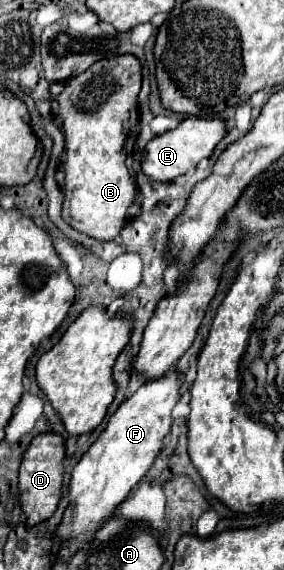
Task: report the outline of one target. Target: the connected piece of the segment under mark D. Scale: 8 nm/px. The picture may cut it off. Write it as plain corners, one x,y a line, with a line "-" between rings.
55,433
37,435
27,447
21,461
21,469
19,469
19,503
21,503
21,511
27,517
29,527
35,527
47,521
55,513
59,497
61,497
63,459
65,459
63,439

